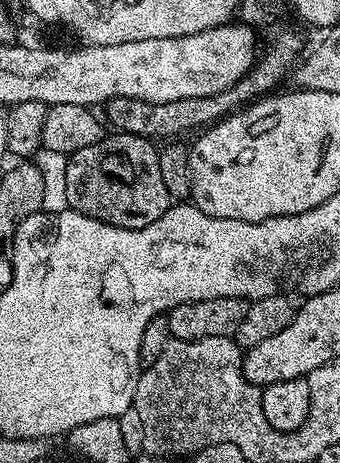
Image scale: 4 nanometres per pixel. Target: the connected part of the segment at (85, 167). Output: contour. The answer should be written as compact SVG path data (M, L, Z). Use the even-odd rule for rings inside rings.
M113 133L100 139L95 145L87 145L87 149L79 149L79 153L68 156L66 187L70 208L116 227L136 229L151 225L151 221L159 221L159 217L167 213L171 200L167 185L163 185L163 172L159 170L158 148L153 146L154 144L142 135Z

